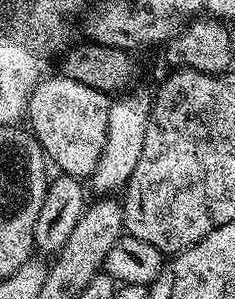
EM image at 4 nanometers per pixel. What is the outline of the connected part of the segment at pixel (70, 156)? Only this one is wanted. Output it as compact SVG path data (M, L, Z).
M65 77L45 78L32 91L26 119L32 122L30 131L40 150L51 162L52 159L56 162L57 172L81 181L94 173L106 145L109 102L107 94Z

